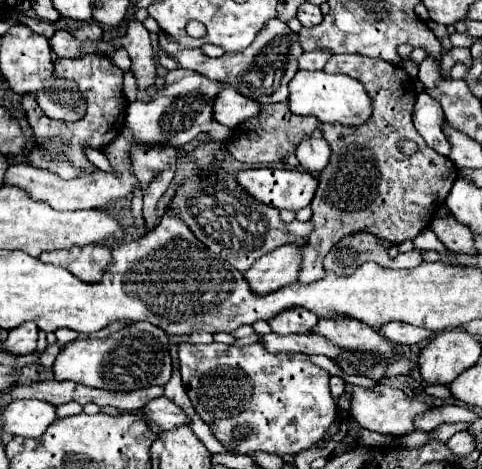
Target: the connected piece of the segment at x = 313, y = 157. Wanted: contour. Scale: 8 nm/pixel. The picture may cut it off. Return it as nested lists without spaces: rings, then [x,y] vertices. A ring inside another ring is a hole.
[[[308,138],[298,144],[296,158],[304,170],[322,172],[330,158],[330,146],[324,142],[324,138]]]

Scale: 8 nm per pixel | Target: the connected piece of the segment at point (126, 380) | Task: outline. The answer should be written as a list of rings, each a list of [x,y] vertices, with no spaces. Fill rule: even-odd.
[[[132,322],[102,340],[74,340],[60,348],[52,372],[58,382],[72,380],[76,384],[112,392],[132,392],[152,384],[166,386],[172,374],[168,334],[150,322]]]

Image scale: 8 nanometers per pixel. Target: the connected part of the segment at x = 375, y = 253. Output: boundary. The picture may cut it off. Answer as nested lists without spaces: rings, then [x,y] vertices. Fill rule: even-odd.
[[[356,232],[352,236],[344,236],[324,258],[324,270],[334,272],[338,276],[352,274],[364,262],[378,262],[386,268],[414,268],[422,262],[420,250],[410,250],[398,254],[396,258],[388,256],[388,250],[378,244],[378,238],[368,232]]]

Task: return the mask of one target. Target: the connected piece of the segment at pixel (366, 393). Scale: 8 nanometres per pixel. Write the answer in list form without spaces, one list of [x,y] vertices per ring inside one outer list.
[[[376,384],[374,388],[360,388],[354,386],[350,390],[350,416],[366,430],[380,432],[380,434],[392,434],[392,436],[404,436],[414,430],[414,416],[430,410],[426,404],[418,400],[410,400],[406,394],[402,394],[396,388]]]

